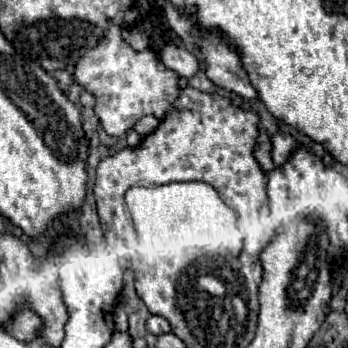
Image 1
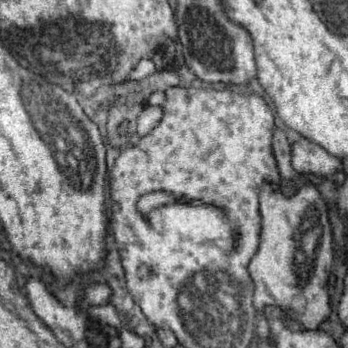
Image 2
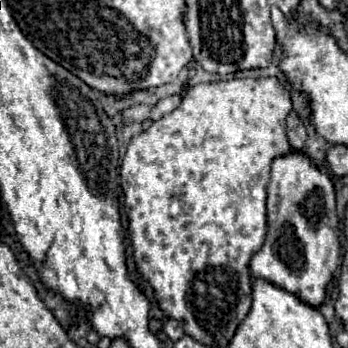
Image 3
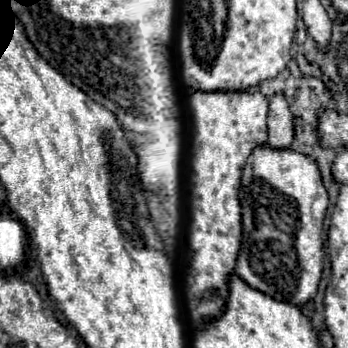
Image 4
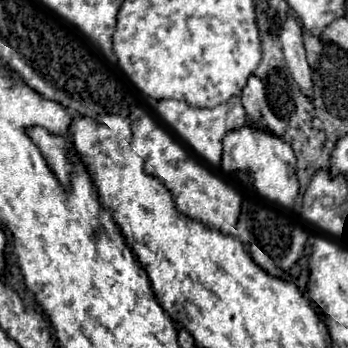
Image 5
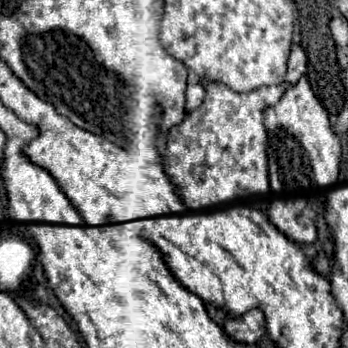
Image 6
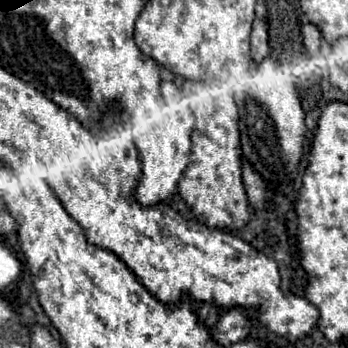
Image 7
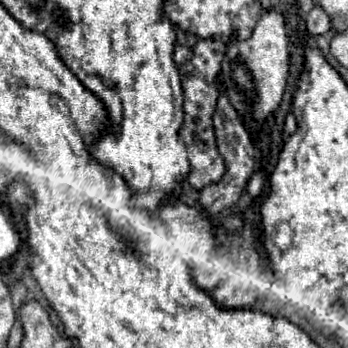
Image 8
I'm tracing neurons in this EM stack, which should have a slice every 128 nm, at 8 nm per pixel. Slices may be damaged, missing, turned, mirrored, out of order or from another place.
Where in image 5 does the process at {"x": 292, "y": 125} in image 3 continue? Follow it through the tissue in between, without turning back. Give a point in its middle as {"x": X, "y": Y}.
{"x": 255, "y": 102}

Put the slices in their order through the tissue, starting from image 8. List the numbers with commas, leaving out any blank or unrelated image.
8, 7, 6, 5, 4, 3, 2, 1

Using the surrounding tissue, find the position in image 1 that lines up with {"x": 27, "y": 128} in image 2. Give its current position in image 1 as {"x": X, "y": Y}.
{"x": 19, "y": 113}

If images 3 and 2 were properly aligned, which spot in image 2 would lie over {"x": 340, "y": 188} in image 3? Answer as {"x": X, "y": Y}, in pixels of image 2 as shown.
{"x": 333, "y": 186}

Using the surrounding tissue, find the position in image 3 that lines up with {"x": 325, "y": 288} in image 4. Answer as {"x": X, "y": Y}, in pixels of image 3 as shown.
{"x": 336, "y": 272}

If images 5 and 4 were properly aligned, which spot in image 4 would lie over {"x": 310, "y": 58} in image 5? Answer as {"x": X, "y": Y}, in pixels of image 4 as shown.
{"x": 339, "y": 62}

